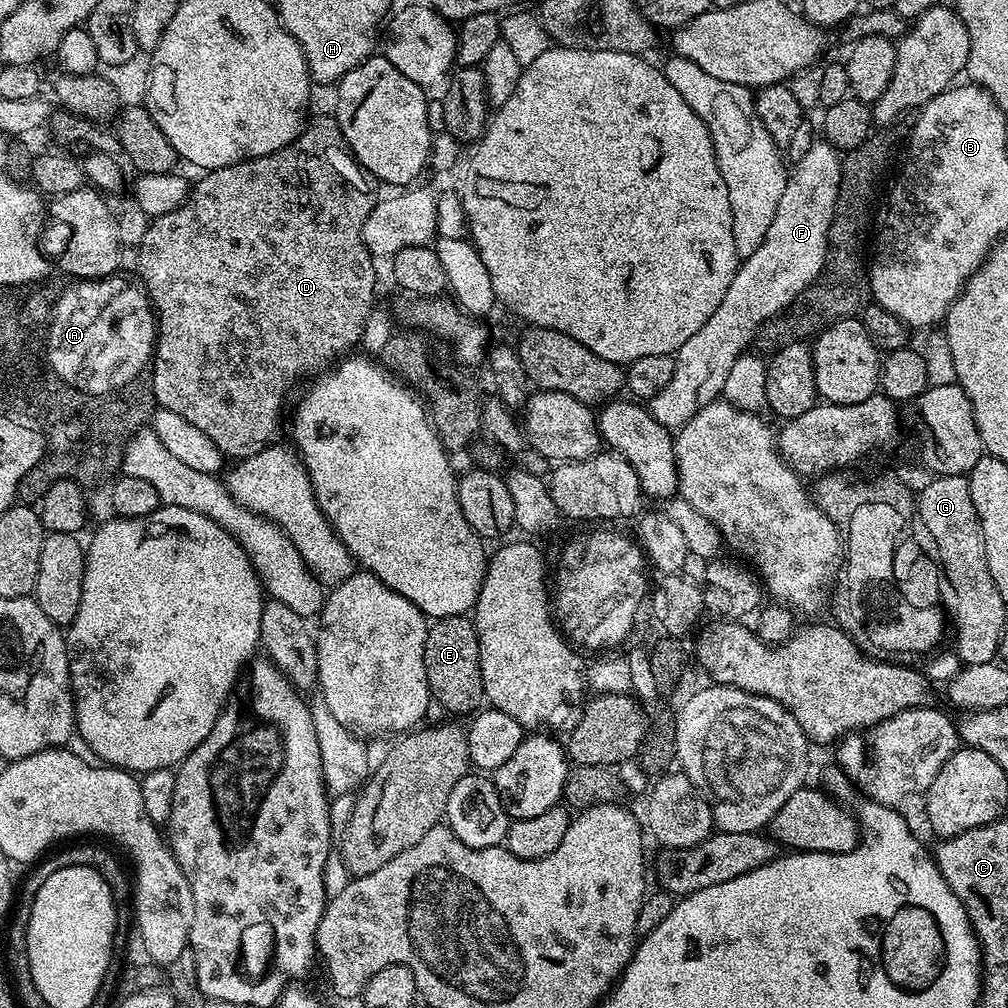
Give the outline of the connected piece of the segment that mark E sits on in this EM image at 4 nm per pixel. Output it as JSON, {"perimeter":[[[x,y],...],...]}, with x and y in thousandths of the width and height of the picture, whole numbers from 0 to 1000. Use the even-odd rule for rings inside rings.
{"perimeter":[[[463,610],[438,611],[426,622],[421,656],[428,693],[437,696],[444,708],[468,708],[477,701],[481,688],[476,642],[472,632],[472,620]]]}

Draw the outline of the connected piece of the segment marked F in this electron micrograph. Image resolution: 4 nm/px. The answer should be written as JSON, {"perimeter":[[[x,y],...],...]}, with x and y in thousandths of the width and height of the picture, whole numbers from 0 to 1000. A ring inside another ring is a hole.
{"perimeter":[[[816,137],[807,141],[804,149],[800,149],[800,154],[796,158],[789,160],[788,166],[782,173],[780,188],[776,188],[776,196],[772,200],[772,208],[768,208],[768,220],[764,220],[764,228],[760,228],[760,236],[756,236],[756,244],[752,244],[752,248],[748,248],[748,252],[737,255],[736,261],[731,265],[728,272],[728,280],[724,280],[724,284],[720,288],[720,293],[716,295],[716,300],[712,300],[712,308],[708,308],[708,312],[704,312],[704,315],[700,315],[700,323],[696,323],[696,327],[692,327],[692,331],[688,331],[685,335],[681,335],[681,339],[677,339],[677,343],[669,351],[671,354],[669,375],[665,375],[665,379],[661,379],[661,384],[653,387],[653,391],[645,399],[647,414],[658,425],[673,427],[681,418],[688,415],[688,411],[692,411],[692,407],[696,407],[701,401],[711,396],[715,392],[718,382],[720,382],[720,373],[724,368],[724,363],[727,363],[729,357],[743,344],[741,341],[749,335],[750,328],[753,325],[755,328],[756,323],[761,322],[762,318],[769,317],[778,307],[784,305],[790,298],[790,295],[796,293],[813,276],[813,271],[817,269],[817,260],[821,256],[821,229],[829,211],[829,201],[831,200],[833,188],[834,160],[834,152]]]}

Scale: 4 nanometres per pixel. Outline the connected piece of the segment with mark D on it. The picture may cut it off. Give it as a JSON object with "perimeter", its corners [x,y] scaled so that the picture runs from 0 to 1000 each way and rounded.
{"perimeter":[[[325,113],[312,119],[290,143],[285,143],[272,153],[264,153],[252,159],[240,159],[236,163],[215,167],[209,174],[199,174],[202,176],[195,183],[193,180],[189,184],[189,191],[196,192],[202,203],[212,206],[189,206],[185,202],[177,204],[177,208],[169,208],[169,212],[154,215],[139,238],[139,274],[143,277],[141,282],[147,297],[151,299],[157,318],[155,343],[149,358],[149,389],[155,392],[155,401],[158,404],[168,405],[174,411],[181,412],[186,419],[200,427],[226,454],[251,452],[279,436],[278,408],[282,405],[282,388],[293,377],[306,372],[309,374],[346,352],[358,340],[363,317],[375,302],[374,259],[366,254],[359,236],[359,224],[371,201],[369,187],[365,184],[366,176],[358,170],[352,155],[342,146],[341,135],[337,132],[337,123],[332,114]]]}

